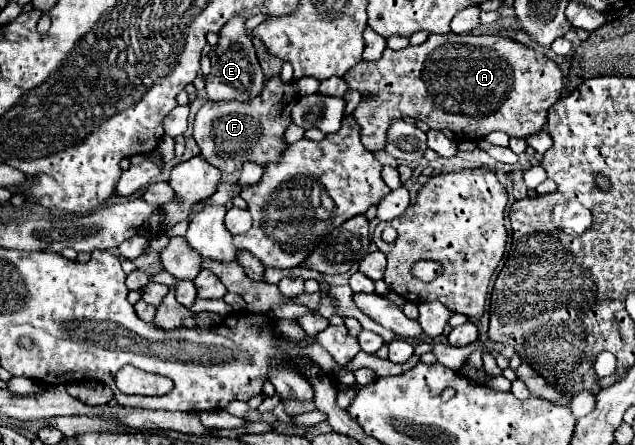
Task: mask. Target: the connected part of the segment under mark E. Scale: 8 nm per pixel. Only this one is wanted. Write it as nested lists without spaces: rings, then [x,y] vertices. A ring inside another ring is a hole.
[[[235,16],[221,32],[219,32],[219,44],[215,48],[215,54],[211,58],[211,74],[205,78],[207,96],[211,102],[223,102],[223,100],[239,100],[245,102],[249,98],[255,98],[265,84],[263,70],[257,62],[255,48],[251,42],[251,36],[245,30],[245,18]]]

